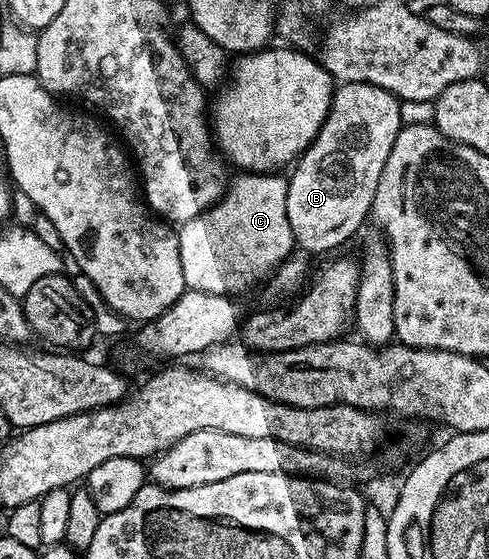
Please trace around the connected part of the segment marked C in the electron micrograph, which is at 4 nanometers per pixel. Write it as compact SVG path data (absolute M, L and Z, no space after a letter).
M277 172L238 173L221 201L195 220L180 223L176 233L188 289L240 295L241 286L253 286L261 277L262 281L294 253L291 224L287 224L287 181L281 176Z

